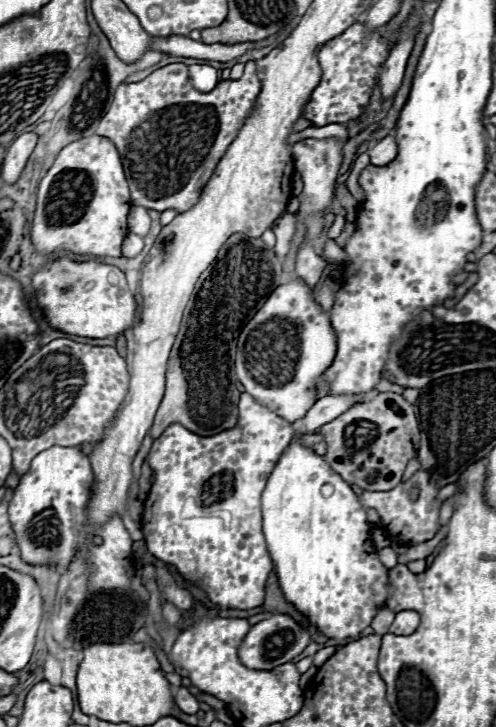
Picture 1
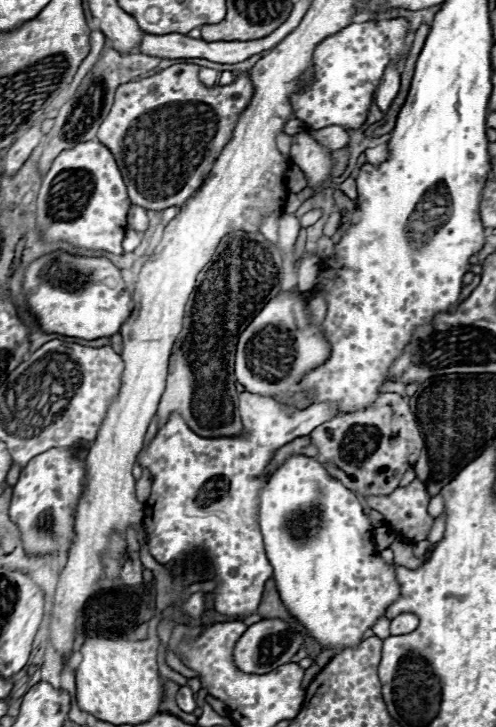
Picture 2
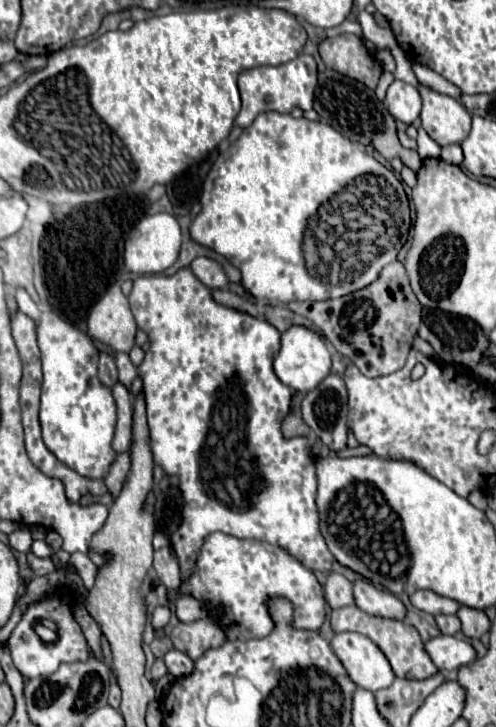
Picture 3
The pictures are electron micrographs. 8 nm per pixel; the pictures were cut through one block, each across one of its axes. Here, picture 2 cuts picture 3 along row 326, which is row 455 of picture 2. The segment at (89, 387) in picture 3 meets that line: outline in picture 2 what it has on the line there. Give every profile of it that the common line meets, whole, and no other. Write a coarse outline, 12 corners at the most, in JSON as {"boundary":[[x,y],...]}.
{"boundary":[[50,448],[22,470],[10,504],[28,556],[74,540],[86,464]]}

